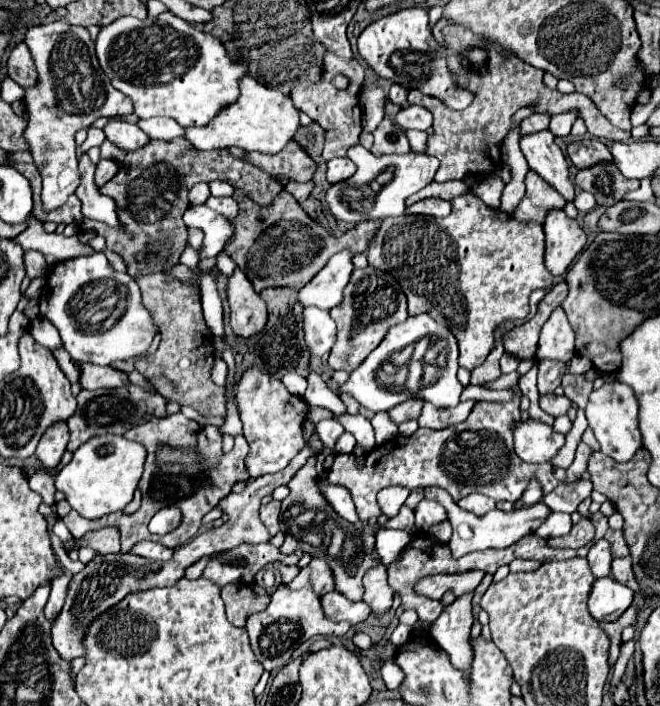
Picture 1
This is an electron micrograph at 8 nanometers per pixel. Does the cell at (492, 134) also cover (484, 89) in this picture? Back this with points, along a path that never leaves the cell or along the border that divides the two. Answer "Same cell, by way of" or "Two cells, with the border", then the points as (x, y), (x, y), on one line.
Same cell, by way of (496, 111)

